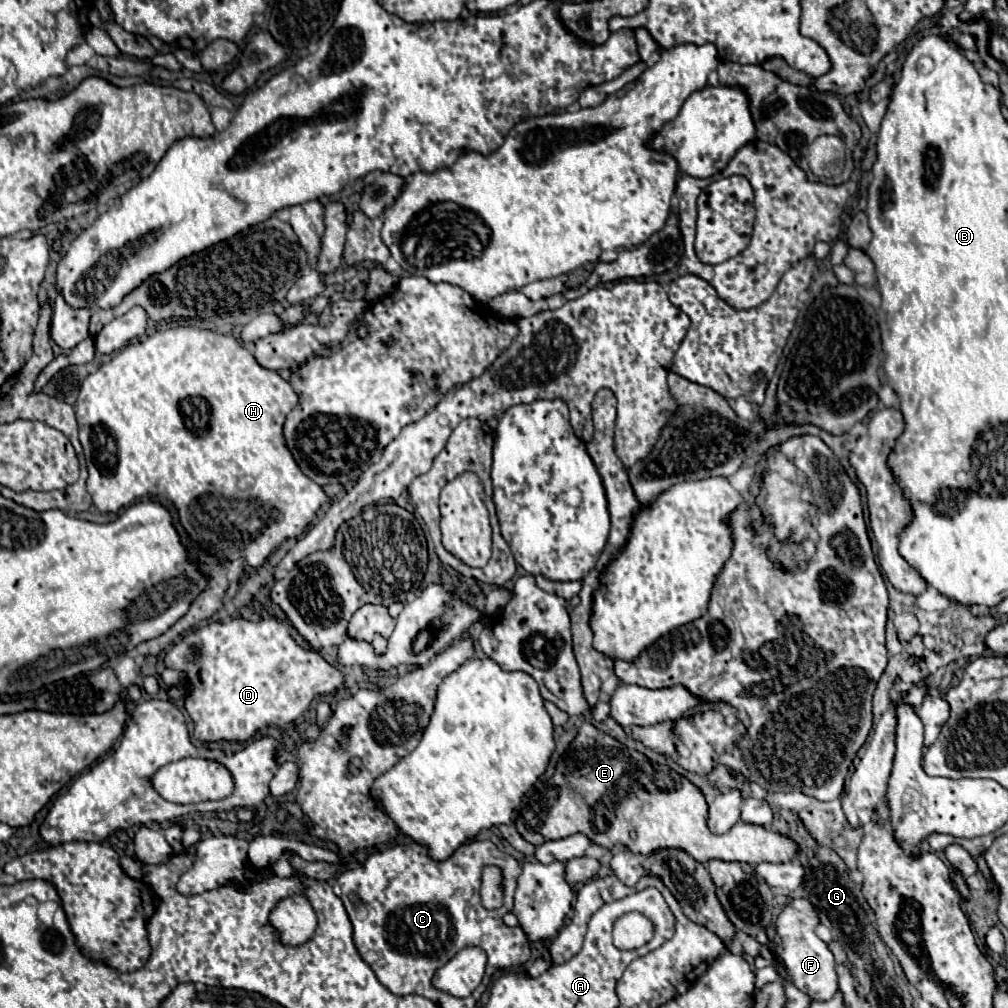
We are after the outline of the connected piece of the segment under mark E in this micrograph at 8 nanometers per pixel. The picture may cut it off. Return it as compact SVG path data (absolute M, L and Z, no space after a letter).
M587 721L557 763L549 785L561 785L561 789L589 789L589 793L585 793L585 805L581 805L577 817L573 817L573 829L581 829L595 845L609 851L621 845L631 853L649 857L649 853L657 849L681 849L703 865L711 859L749 865L761 861L779 863L793 859L797 853L797 845L789 837L743 821L735 823L729 833L713 835L707 829L705 797L693 783L667 767L665 773L653 769L643 753L627 749Z

